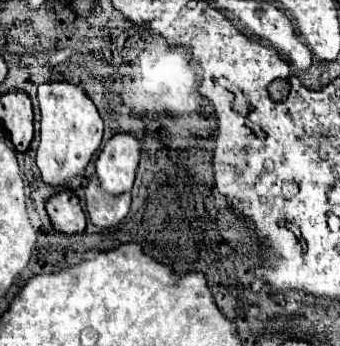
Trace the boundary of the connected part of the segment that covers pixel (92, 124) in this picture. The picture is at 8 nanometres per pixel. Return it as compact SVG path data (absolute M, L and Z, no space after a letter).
M42 83L38 87L40 99L40 145L36 151L36 165L42 173L44 183L58 189L66 189L72 177L82 175L92 155L102 143L102 119L92 99L72 83Z

